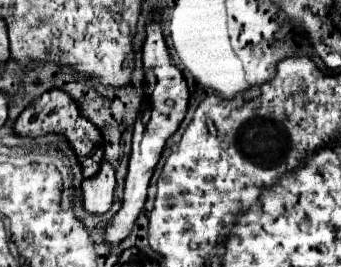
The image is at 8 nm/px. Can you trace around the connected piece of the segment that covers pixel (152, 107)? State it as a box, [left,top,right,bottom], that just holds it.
[104,23,188,245]

